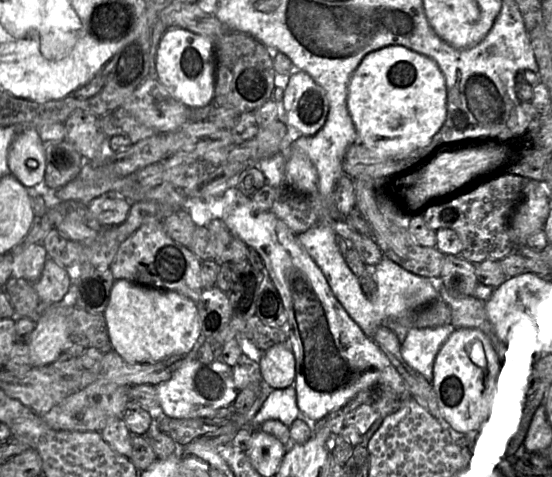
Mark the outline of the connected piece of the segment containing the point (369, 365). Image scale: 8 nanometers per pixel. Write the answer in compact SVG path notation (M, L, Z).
M242 192L236 208L224 220L229 229L263 258L268 276L282 298L288 317L288 342L296 360L296 392L300 412L318 421L342 409L359 392L379 382L389 367L394 367L374 339L369 338L350 317L333 294L320 268L301 245L298 235L272 211L259 211Z

